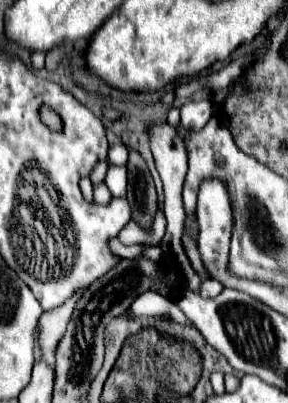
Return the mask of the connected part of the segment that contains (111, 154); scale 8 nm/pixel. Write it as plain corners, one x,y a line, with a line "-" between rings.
116,143
108,151
108,161
110,163
116,163
116,165
124,165
128,161
128,149
122,143

